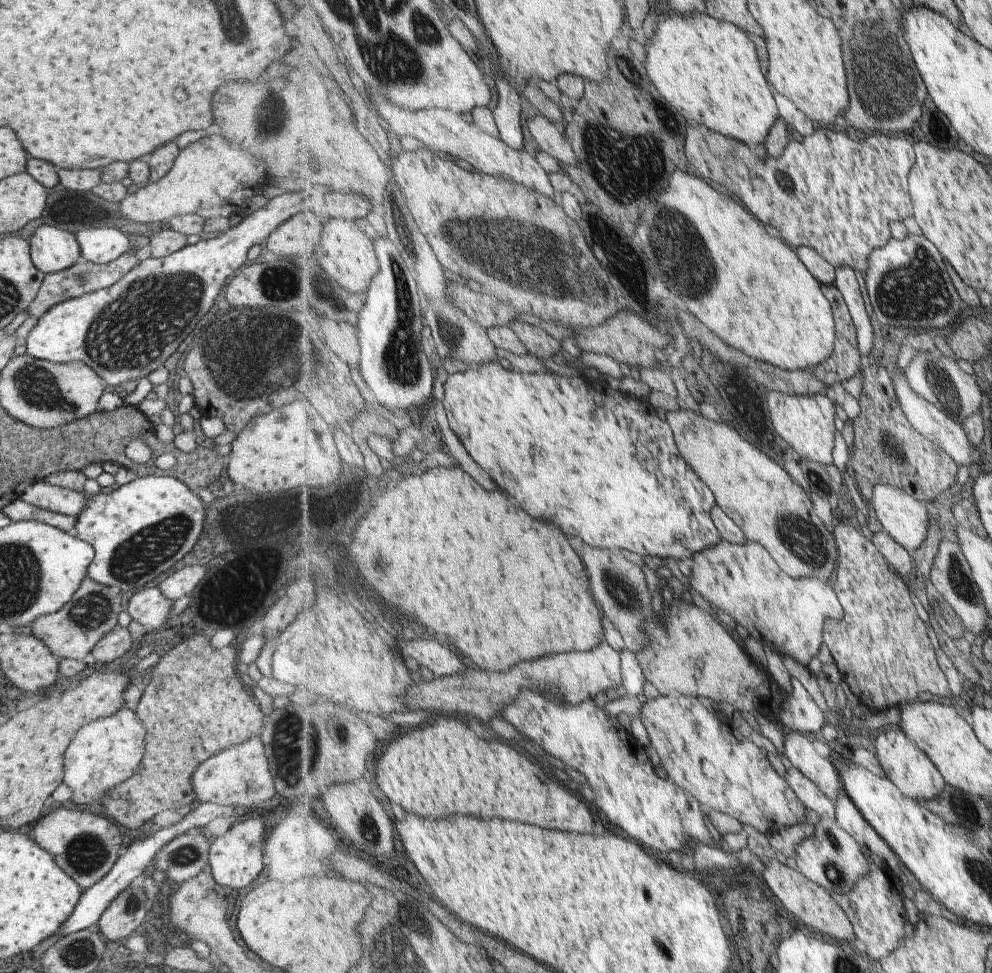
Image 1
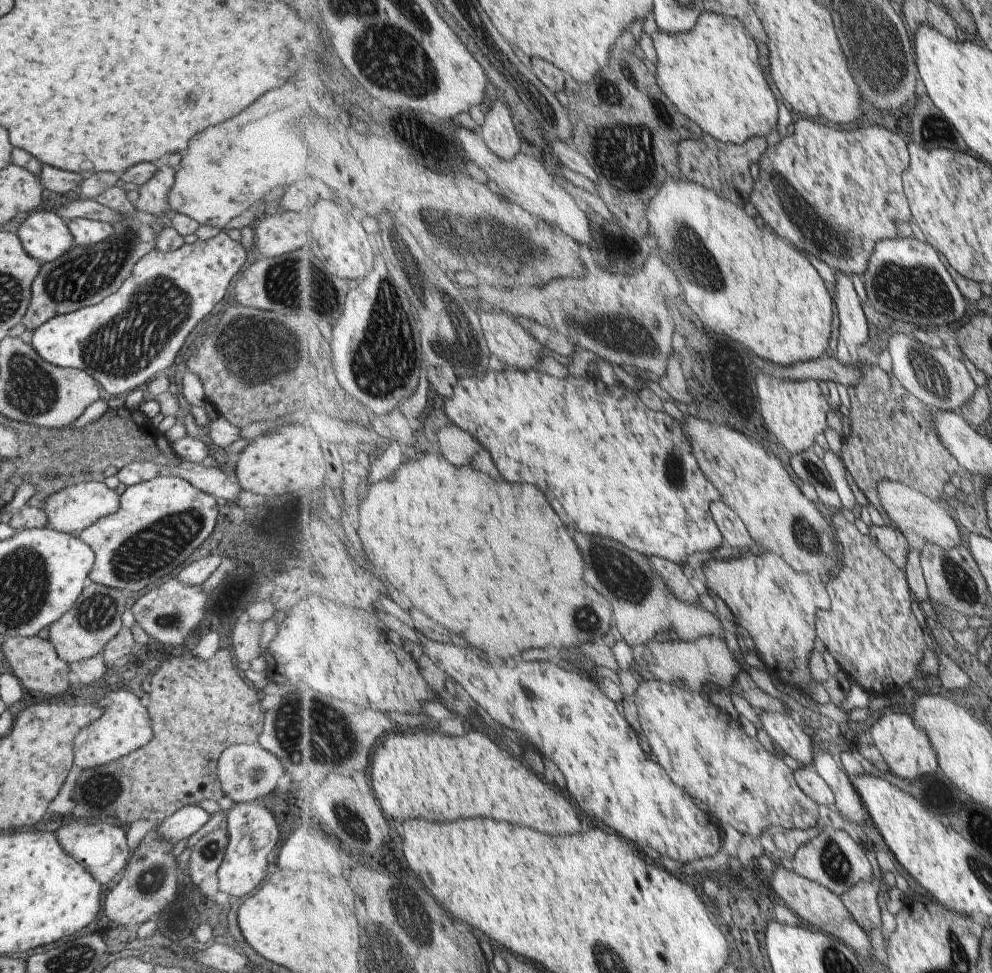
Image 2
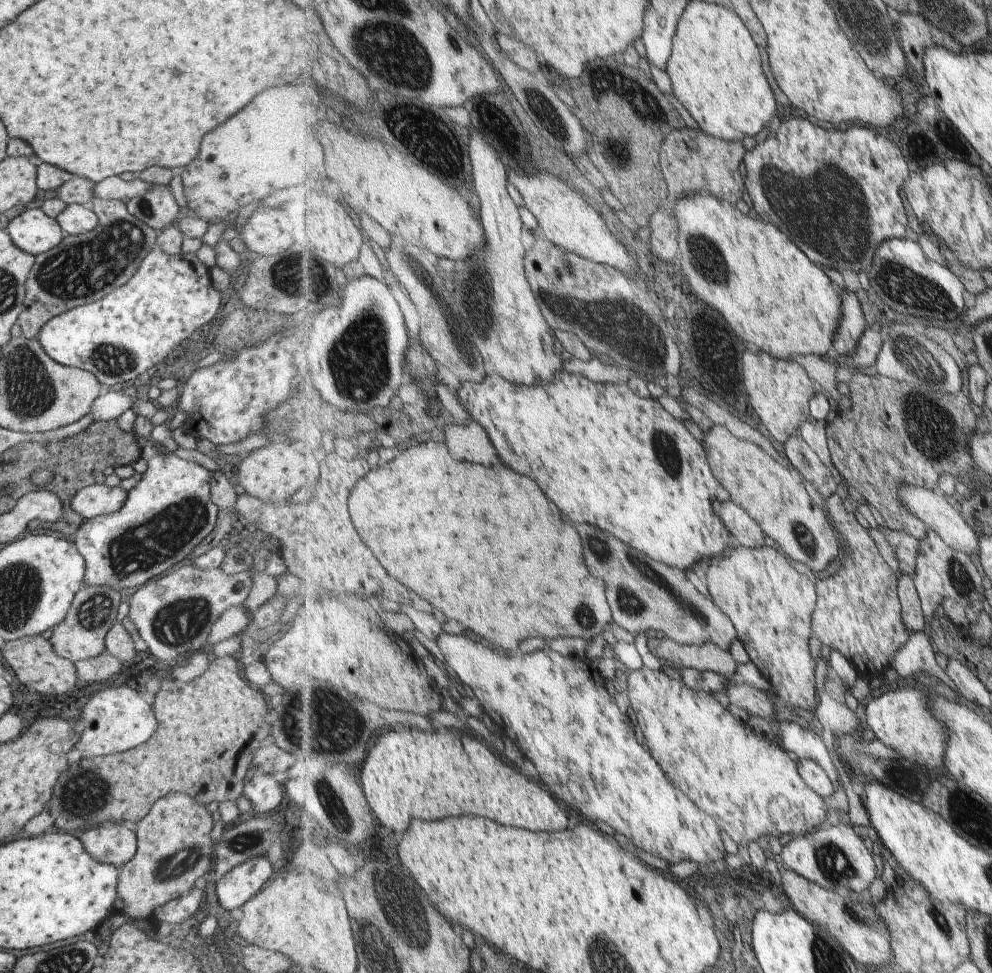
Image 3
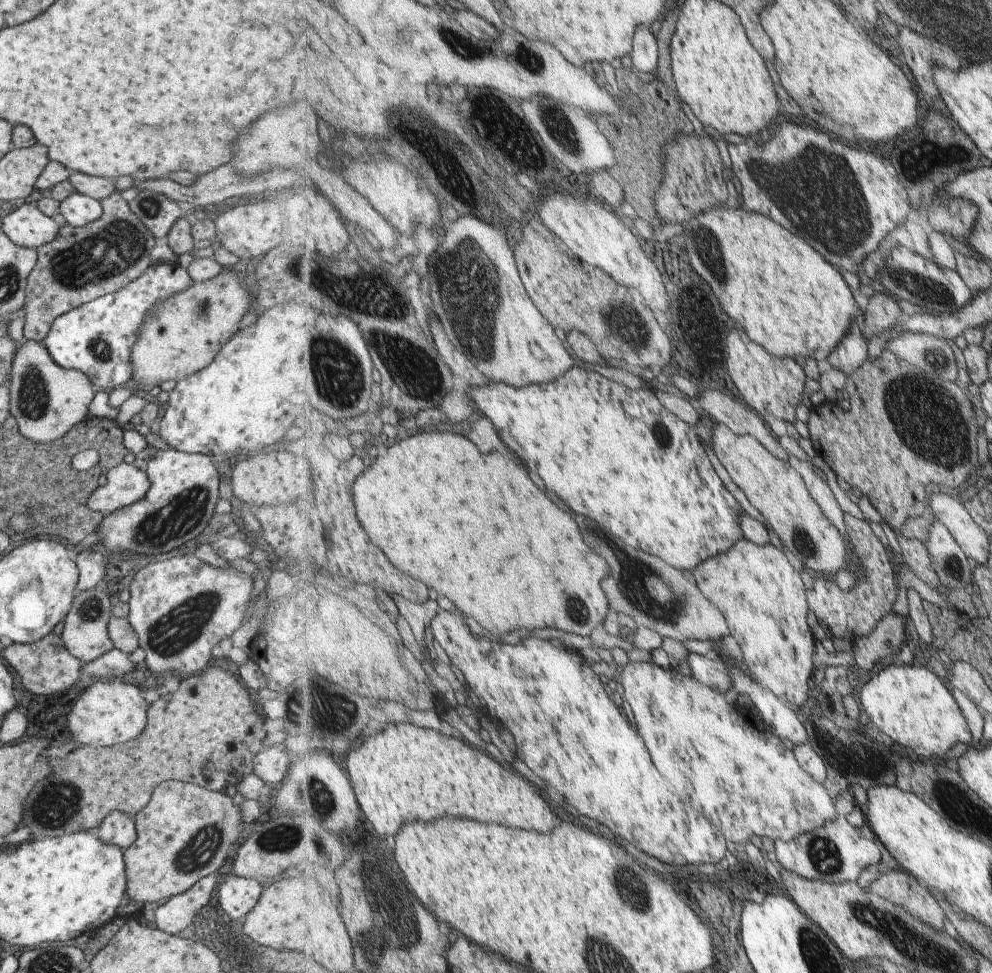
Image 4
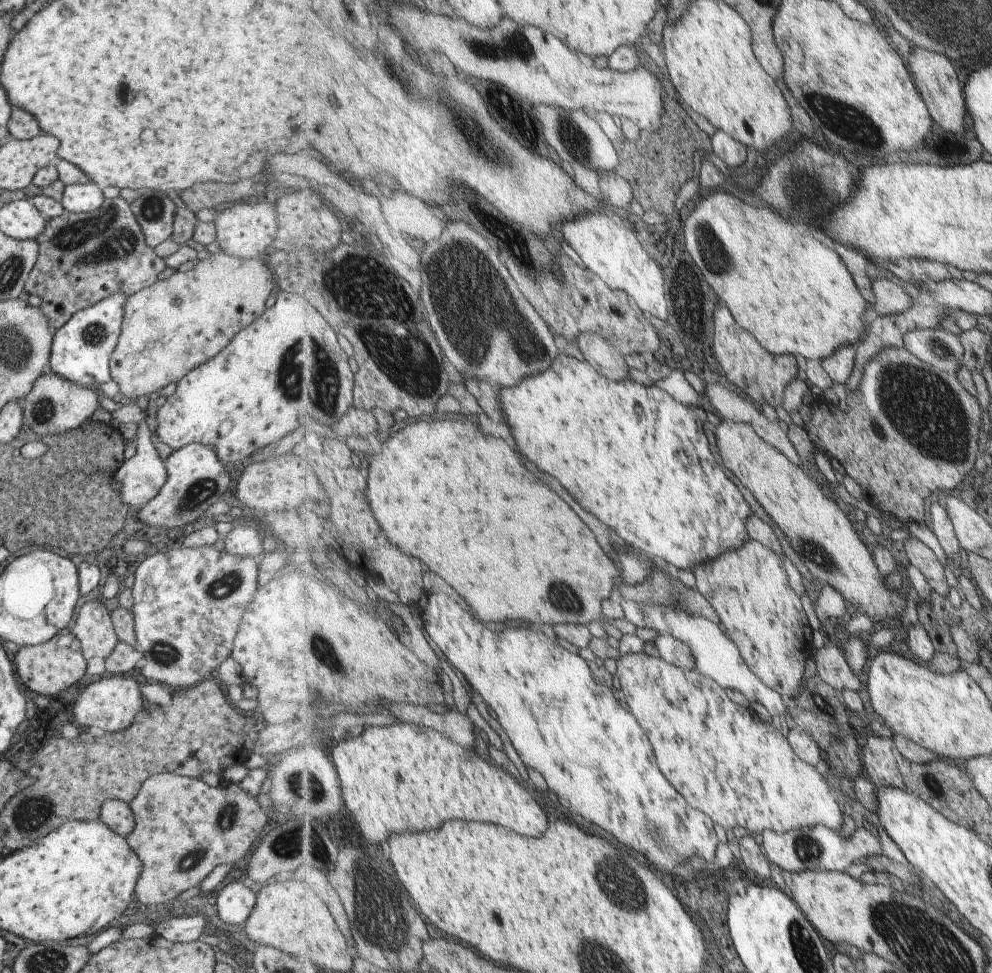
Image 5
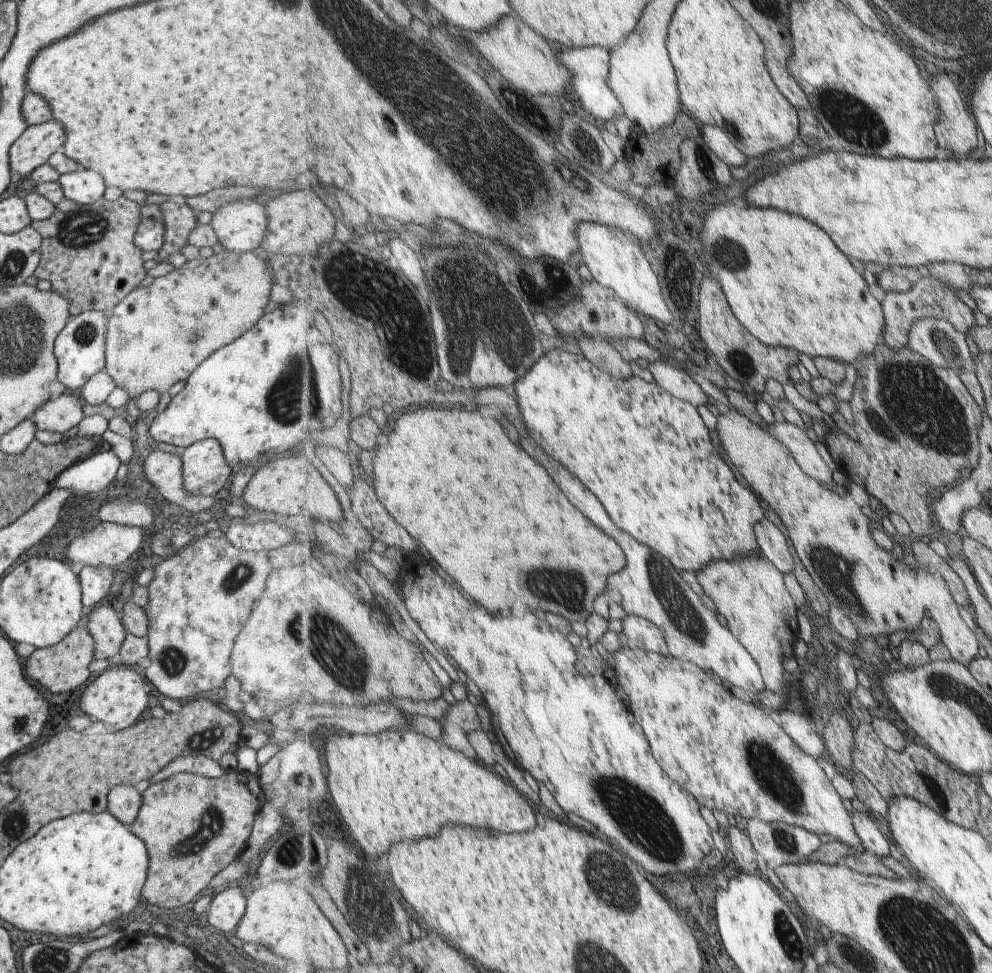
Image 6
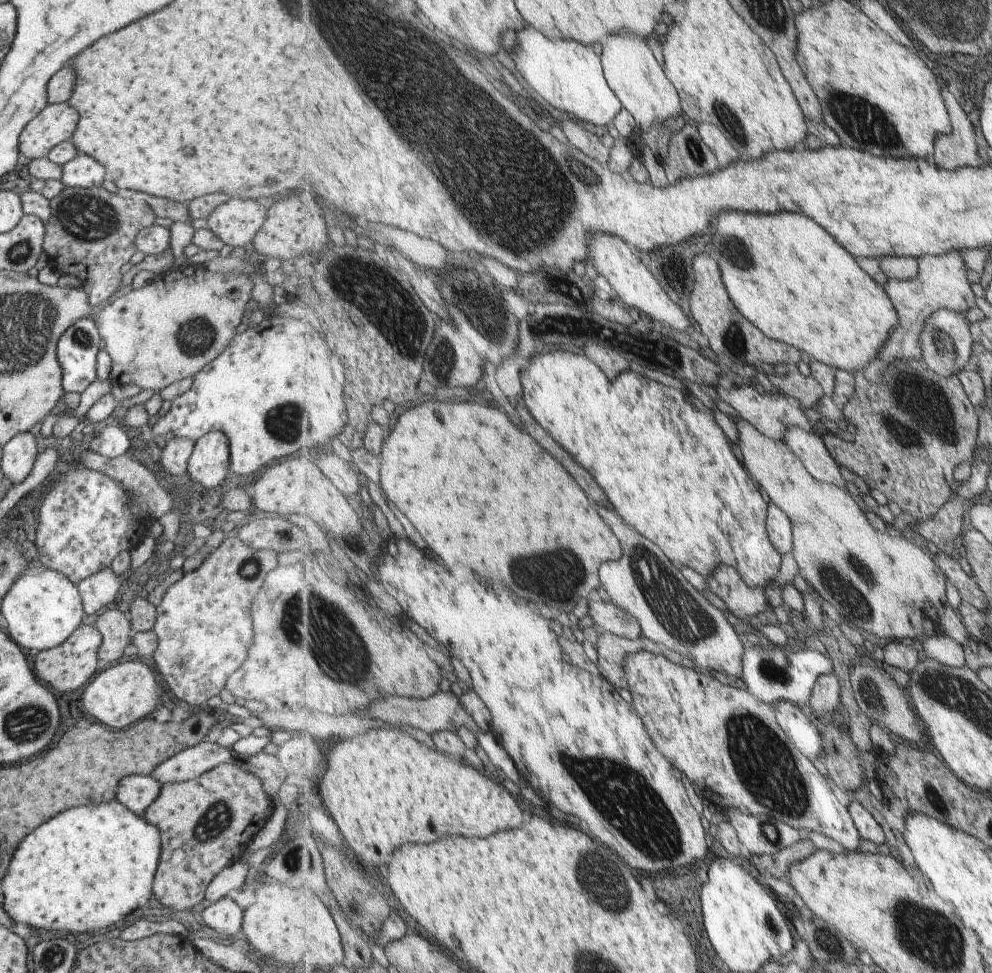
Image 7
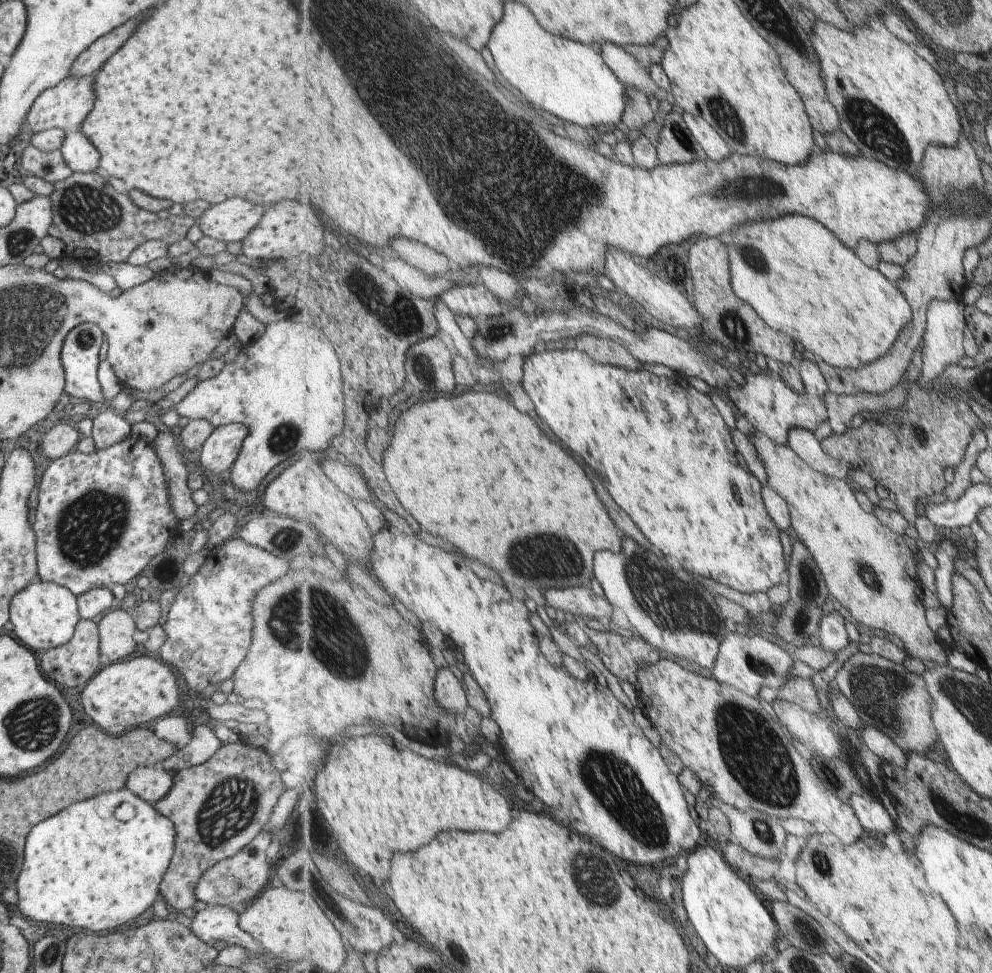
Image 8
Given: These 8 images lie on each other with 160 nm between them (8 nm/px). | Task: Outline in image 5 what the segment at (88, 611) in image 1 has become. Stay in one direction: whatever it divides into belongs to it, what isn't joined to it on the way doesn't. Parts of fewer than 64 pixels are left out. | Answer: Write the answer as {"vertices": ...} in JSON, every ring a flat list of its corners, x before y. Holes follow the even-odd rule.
{"vertices":[[87,599,77,607,77,616,70,633,78,640,83,658,104,658,118,643,109,610,100,601]]}

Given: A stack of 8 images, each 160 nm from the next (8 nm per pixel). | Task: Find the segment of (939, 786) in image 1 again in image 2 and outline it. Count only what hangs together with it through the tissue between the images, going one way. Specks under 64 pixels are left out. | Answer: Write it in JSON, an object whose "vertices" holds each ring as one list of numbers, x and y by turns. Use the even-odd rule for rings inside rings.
{"vertices":[[899,712,885,714,873,724,870,735,895,775,907,780,917,780,939,770,937,751,928,734,916,725,912,715]]}

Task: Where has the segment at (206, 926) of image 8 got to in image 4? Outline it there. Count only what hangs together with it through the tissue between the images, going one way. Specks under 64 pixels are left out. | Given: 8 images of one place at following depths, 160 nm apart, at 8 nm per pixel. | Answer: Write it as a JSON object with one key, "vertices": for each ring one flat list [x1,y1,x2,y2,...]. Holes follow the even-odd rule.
{"vertices":[[229,876,225,882,217,886,219,906,231,920,241,920,255,906,261,896,261,886,254,878]]}

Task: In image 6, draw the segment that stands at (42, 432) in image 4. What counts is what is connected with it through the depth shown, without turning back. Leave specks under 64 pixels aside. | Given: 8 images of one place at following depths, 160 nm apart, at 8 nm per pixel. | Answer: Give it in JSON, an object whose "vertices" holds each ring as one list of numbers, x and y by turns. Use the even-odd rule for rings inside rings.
{"vertices":[[66,392,48,398,31,414,31,420,37,429,56,432,61,435,73,428,84,417,81,398,74,392]]}

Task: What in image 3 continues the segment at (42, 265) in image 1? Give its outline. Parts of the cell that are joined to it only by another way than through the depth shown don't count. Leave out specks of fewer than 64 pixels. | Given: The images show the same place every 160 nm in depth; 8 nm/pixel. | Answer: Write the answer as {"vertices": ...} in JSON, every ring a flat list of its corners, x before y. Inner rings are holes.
{"vertices":[[26,209,5,228,11,242,23,252,38,255,61,242,65,233,41,209]]}

